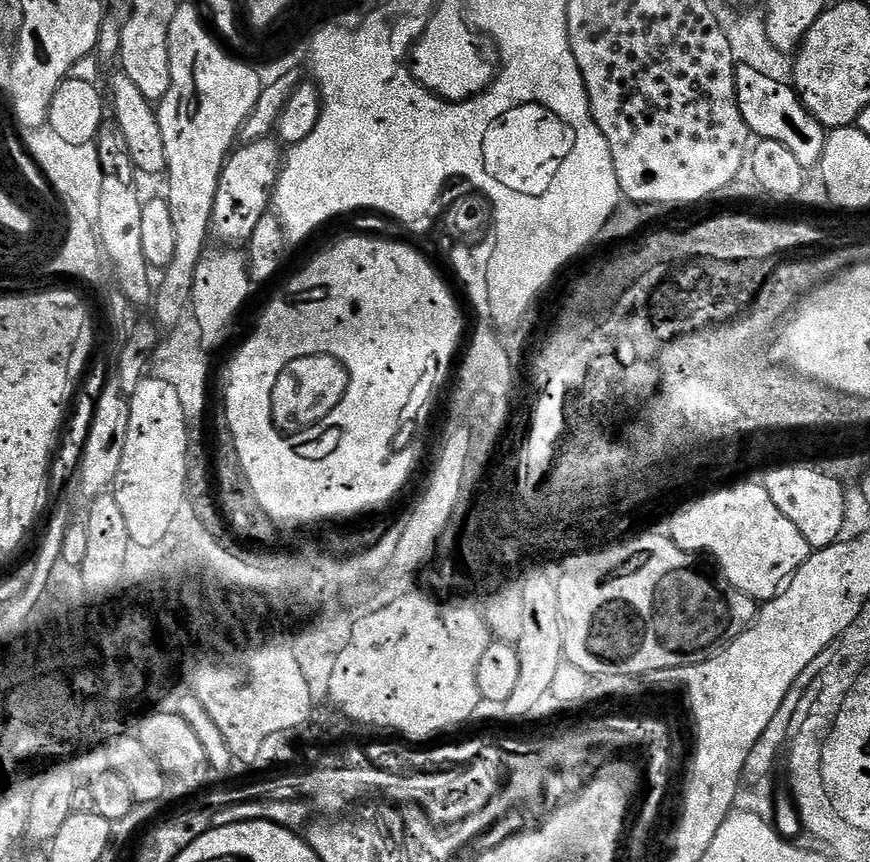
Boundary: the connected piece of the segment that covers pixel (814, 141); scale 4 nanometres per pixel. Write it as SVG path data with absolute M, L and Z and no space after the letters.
M737 64L734 86L738 98L738 110L742 110L742 118L746 122L749 133L760 140L782 142L798 162L805 166L819 165L824 149L826 129L806 110L800 101L799 94L791 83L783 84L771 76L771 71L755 64Z

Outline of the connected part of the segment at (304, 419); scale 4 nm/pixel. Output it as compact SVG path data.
M316 358L294 362L278 382L274 402L270 404L270 408L274 408L270 412L270 424L274 432L302 432L304 428L316 424L322 416L332 414L332 406L338 402L344 386L346 376L342 368L332 360Z

